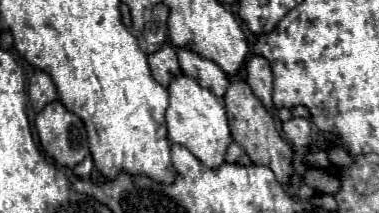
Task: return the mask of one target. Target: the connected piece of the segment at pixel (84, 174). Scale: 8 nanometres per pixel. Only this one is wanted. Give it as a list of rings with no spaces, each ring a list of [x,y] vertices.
[[[87,156],[81,164],[77,164],[77,166],[73,168],[73,172],[75,172],[75,176],[79,176],[79,178],[87,180],[87,178],[91,176],[91,172],[93,172],[93,158],[91,158],[91,156]]]

